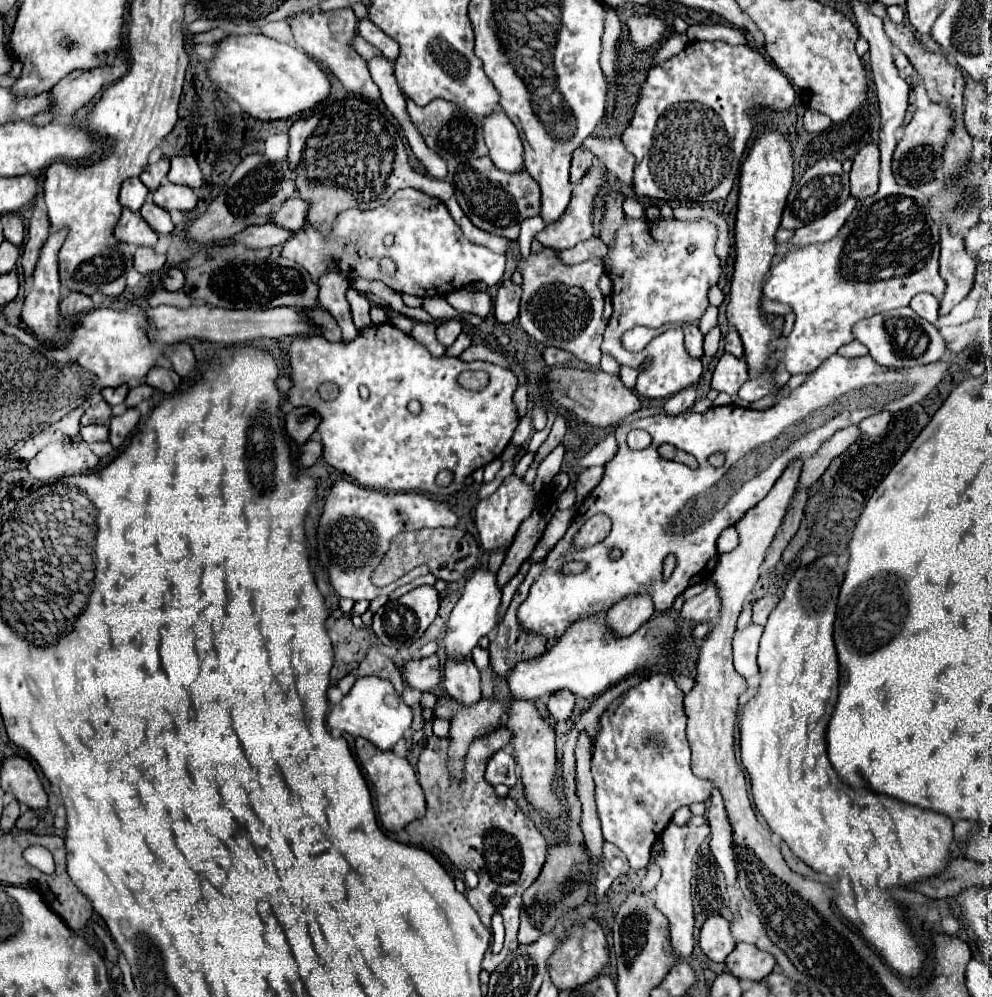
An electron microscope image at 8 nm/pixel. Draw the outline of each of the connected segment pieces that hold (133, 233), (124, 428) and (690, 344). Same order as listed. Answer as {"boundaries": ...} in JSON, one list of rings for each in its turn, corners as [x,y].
{"boundaries":[[[[130,209],[122,211],[122,217],[114,229],[114,235],[118,241],[124,241],[128,245],[144,245],[144,247],[154,247],[158,241],[158,233],[142,221],[142,217]]],[[[130,407],[124,415],[112,417],[112,421],[110,421],[110,443],[114,447],[120,447],[126,441],[126,437],[130,435],[130,431],[136,427],[138,421],[140,421],[140,413],[136,407]]],[[[684,325],[684,337],[686,337],[686,349],[692,357],[702,357],[702,331],[698,329],[698,325]]]]}

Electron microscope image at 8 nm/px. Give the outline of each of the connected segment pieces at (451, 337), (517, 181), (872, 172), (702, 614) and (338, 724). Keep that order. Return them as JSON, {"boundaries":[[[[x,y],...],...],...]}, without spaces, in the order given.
{"boundaries":[[[[448,319],[436,327],[436,337],[444,347],[450,347],[456,341],[456,337],[460,335],[460,331],[462,331],[462,323],[456,319]]],[[[490,157],[470,159],[468,163],[460,165],[452,179],[454,195],[458,199],[458,205],[466,213],[466,217],[482,231],[502,235],[510,241],[518,239],[520,223],[528,217],[538,215],[540,211],[540,189],[538,183],[522,169],[518,173],[502,173]]],[[[870,143],[858,151],[850,171],[850,195],[858,201],[874,195],[878,191],[878,173],[880,173],[880,155],[878,145]]],[[[708,581],[706,583],[706,589],[688,599],[680,611],[682,619],[686,621],[696,621],[696,623],[702,623],[702,621],[716,621],[718,619],[718,613],[720,613],[720,597],[718,597],[718,587]]],[[[360,677],[356,679],[350,693],[330,709],[328,727],[336,733],[348,733],[352,737],[364,737],[374,743],[378,749],[392,749],[404,733],[410,729],[412,709],[402,701],[400,693],[392,687],[390,681],[378,677]]]]}

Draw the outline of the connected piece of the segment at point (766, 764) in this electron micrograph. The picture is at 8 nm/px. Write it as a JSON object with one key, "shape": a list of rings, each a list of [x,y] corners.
{"shape":[[[828,553],[814,563],[796,569],[782,599],[768,615],[758,651],[760,689],[740,715],[740,753],[752,781],[754,805],[768,821],[770,829],[778,833],[806,865],[828,875],[838,895],[835,905],[886,957],[886,961],[902,975],[916,975],[926,955],[912,939],[908,925],[902,921],[902,909],[890,899],[888,889],[922,881],[946,867],[952,843],[952,821],[938,811],[902,803],[888,795],[874,793],[868,787],[852,789],[838,777],[828,759],[826,727],[838,699],[838,653],[834,649],[832,633],[844,571],[846,569],[838,563],[836,553]]]}

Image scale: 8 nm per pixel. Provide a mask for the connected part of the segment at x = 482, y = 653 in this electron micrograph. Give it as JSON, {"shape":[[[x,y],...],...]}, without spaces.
{"shape":[[[476,646],[471,653],[471,658],[480,671],[483,672],[490,668],[490,658],[488,650]]]}

